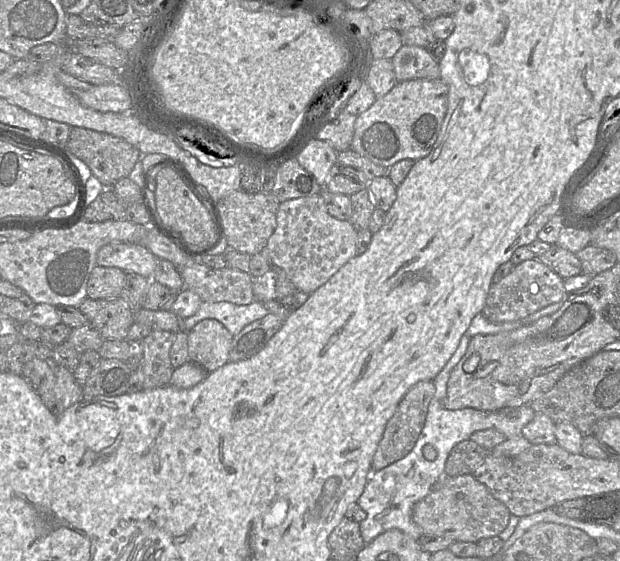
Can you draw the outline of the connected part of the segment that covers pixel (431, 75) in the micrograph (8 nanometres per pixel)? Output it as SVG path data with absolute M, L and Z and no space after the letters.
M403 44L391 60L398 82L440 78L439 63L424 47Z

